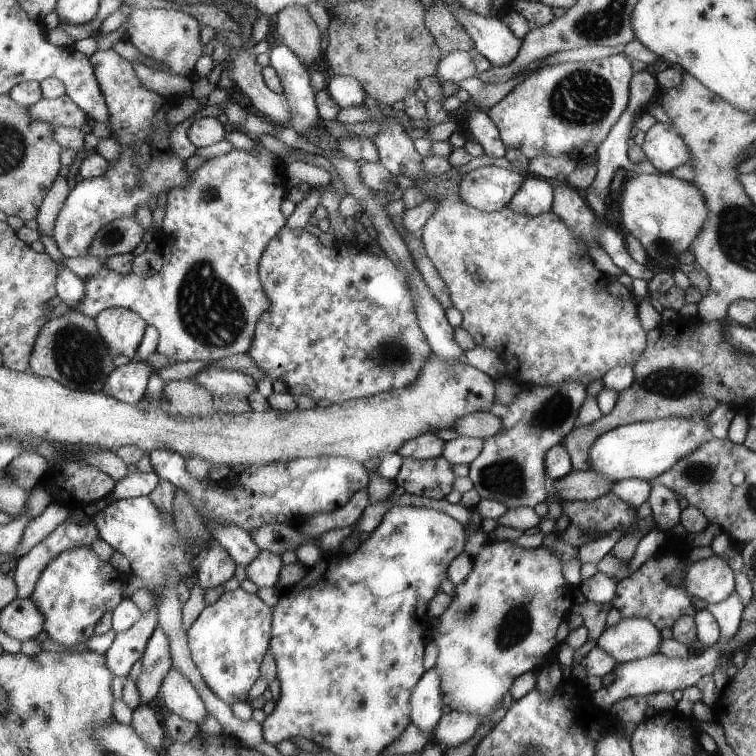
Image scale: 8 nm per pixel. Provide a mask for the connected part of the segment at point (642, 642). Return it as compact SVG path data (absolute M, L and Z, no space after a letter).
M624 617L613 626L604 628L596 638L595 646L610 654L616 663L622 663L660 653L661 641L659 631L651 621L639 617Z

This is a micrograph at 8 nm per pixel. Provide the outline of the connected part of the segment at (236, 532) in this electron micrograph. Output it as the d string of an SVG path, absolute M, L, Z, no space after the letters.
M234 524L223 525L212 530L214 540L229 553L235 564L245 566L261 551L255 546L246 530Z

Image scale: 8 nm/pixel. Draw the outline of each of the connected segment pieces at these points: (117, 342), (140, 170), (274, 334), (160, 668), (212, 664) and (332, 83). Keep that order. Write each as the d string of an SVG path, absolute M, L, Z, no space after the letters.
M109 307L93 319L113 358L118 354L133 358L147 325L136 312L123 307Z
M113 49L97 50L89 59L106 103L108 117L104 124L109 129L123 128L127 122L127 136L108 137L120 146L118 158L108 162L102 177L75 183L63 201L54 220L52 238L58 253L65 258L84 256L90 238L108 222L134 216L135 210L146 206L151 198L162 201L171 189L183 189L190 182L190 172L183 168L184 160L175 158L171 152L171 162L166 164L169 156L163 152L169 148L167 138L173 130L173 126L165 122L165 112L177 103L176 99L147 89L135 75L129 61L117 55Z
M283 227L271 238L265 252L258 258L258 277L263 292L268 298L268 308L257 319L253 344L251 344L247 354L272 382L281 380L288 388L286 392L295 400L297 400L298 395L302 394L314 400L315 403L318 400L327 398L329 402L340 405L344 401L350 401L351 399L369 398L379 393L386 393L388 390L405 388L417 378L418 370L422 368L424 358L431 353L430 346L426 341L426 335L422 333L422 329L418 326L417 315L414 311L414 299L410 295L410 287L406 285L401 272L395 268L394 262L391 262L391 259L386 257L384 253L383 256L372 256L367 254L363 244L358 242L352 244L341 240L335 241L333 246L326 247L319 242L315 235L306 231L304 227Z
M156 626L151 633L141 662L141 672L136 679L139 693L138 706L153 705L157 703L161 681L172 667L168 638L161 627Z
M236 588L223 591L216 602L205 606L186 630L191 660L205 686L229 706L237 700L243 703L247 690L259 676L261 658L270 646L269 624L272 616L271 608L263 604L255 593Z
M333 75L325 89L340 109L359 107L364 104L366 92L353 77Z

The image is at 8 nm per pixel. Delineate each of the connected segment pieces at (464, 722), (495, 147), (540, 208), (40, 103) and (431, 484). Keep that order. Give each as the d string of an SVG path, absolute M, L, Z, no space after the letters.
M451 710L435 723L431 741L455 747L468 741L483 719L475 713Z
M471 110L466 116L464 127L471 131L474 141L481 145L485 155L493 158L504 156L506 148L499 138L496 124L491 122L487 113Z
M527 173L506 207L519 214L535 216L549 211L551 205L551 181L539 175Z
M65 94L54 99L42 96L27 108L31 119L53 127L79 128L82 123L90 123L86 114Z
M443 455L434 459L405 457L394 482L407 494L441 500L452 491L456 476L451 467L452 464Z

